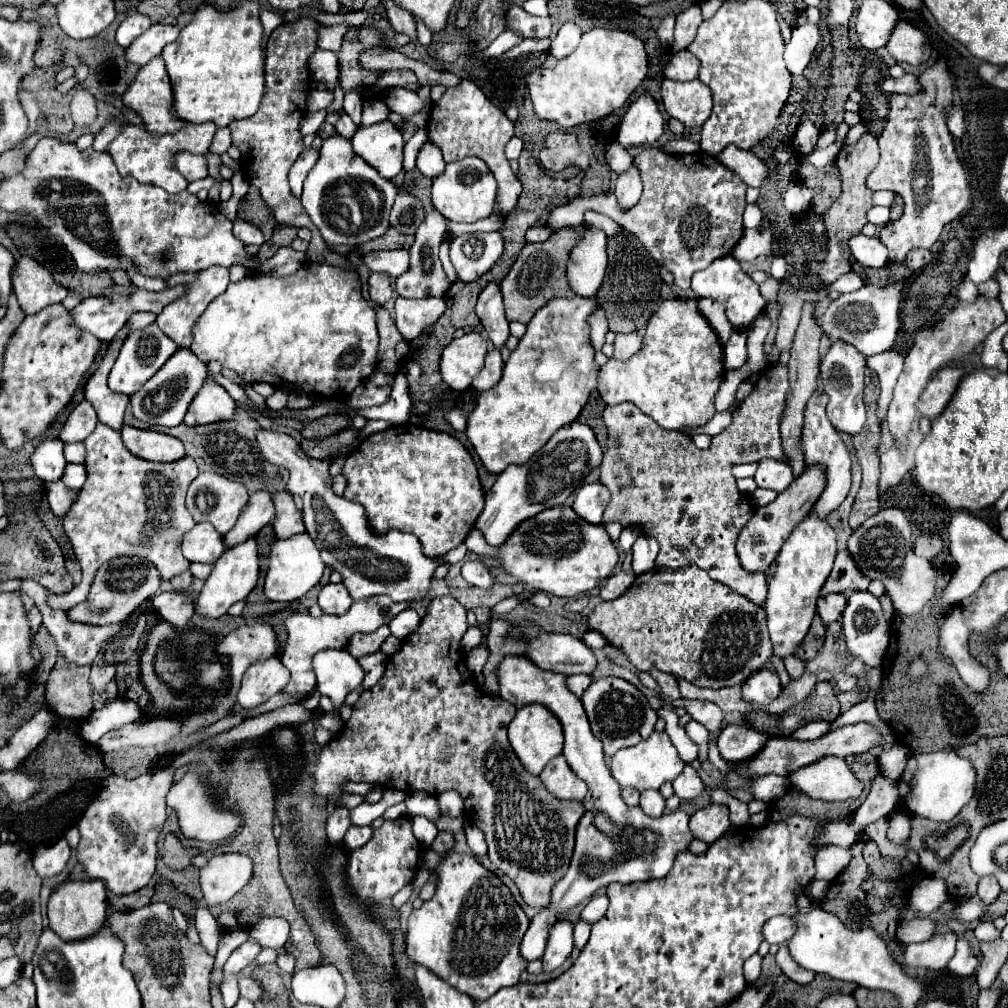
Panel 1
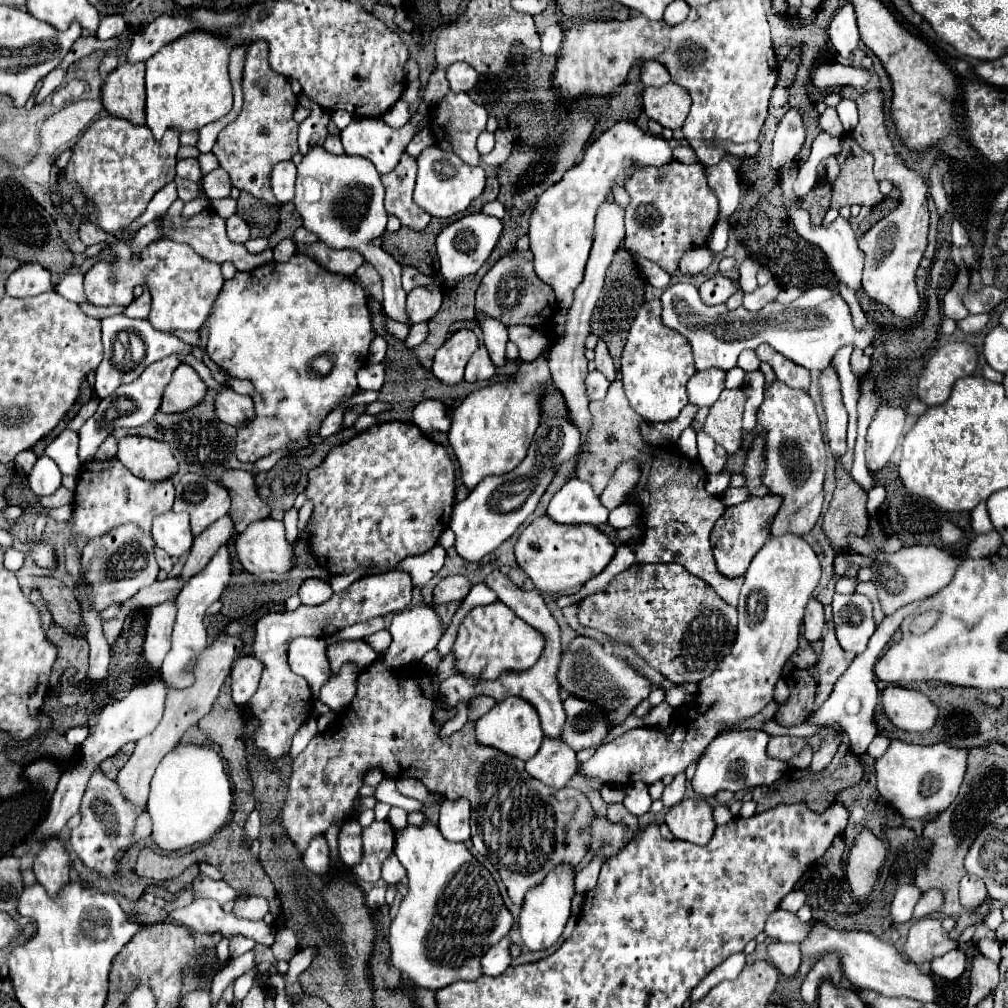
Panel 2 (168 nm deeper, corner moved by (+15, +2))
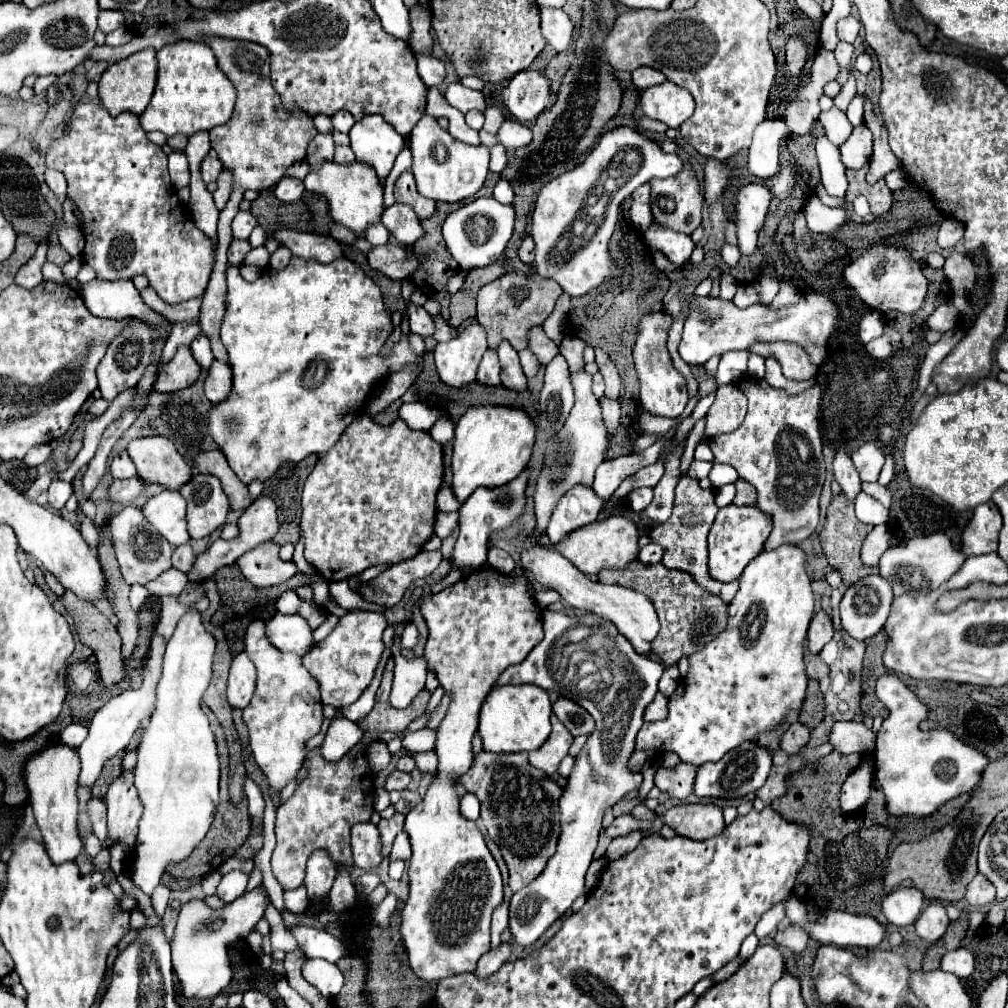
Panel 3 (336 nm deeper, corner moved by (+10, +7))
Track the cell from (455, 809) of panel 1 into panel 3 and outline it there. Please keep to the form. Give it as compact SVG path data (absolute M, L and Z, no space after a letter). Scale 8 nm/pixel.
M392 771L388 781L386 781L386 791L406 791L412 781L410 773L404 771Z

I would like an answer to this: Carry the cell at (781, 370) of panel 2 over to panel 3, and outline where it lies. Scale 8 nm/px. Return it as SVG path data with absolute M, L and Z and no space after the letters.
M774 343L774 345L754 345L752 353L762 357L774 357L782 365L782 373L792 381L810 381L816 375L816 367L812 365L808 353L798 349L798 345Z

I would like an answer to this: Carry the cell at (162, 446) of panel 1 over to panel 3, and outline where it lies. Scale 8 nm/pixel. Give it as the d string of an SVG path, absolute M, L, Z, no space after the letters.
M166 437L134 439L126 451L136 465L138 475L148 483L160 483L166 489L180 489L192 477L190 465Z

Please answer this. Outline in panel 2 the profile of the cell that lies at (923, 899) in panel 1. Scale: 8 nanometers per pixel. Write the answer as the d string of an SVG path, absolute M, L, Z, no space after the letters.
M899 884L895 898L891 902L891 920L893 924L905 924L913 916L913 908L917 900L921 898L921 892L915 884Z

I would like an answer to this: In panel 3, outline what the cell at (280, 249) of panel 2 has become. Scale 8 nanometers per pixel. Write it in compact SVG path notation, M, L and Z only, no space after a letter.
M280 245L280 247L270 255L270 263L268 263L268 265L270 265L272 269L284 269L284 267L288 265L288 261L290 261L290 259L292 259L290 249Z

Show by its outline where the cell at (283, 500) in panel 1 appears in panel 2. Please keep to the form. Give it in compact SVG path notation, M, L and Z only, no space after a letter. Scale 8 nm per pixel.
M225 470L219 482L229 490L231 496L229 516L235 522L235 532L243 532L251 522L269 516L269 508L259 498L255 488L255 478L251 472Z

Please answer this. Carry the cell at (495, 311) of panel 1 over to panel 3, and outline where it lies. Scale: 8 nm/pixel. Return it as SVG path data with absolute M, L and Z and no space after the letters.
M502 341L502 343L498 345L496 353L498 353L498 357L500 357L500 367L502 367L502 373L500 373L502 385L508 387L508 389L516 389L516 391L526 389L526 375L524 375L524 371L522 371L520 361L518 361L516 349L514 349L510 343Z

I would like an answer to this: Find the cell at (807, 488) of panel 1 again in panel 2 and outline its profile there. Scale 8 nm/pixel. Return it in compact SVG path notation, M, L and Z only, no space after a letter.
M763 496L763 498L747 498L745 502L737 506L729 506L725 514L717 520L717 524L711 530L711 548L717 562L717 570L727 576L743 576L747 566L751 564L753 556L759 552L759 548L769 540L769 526L773 522L773 516L777 514L781 506L781 498L777 496Z

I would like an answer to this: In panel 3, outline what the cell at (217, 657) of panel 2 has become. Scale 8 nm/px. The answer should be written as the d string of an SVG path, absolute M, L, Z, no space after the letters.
M134 769L122 773L106 793L108 807L108 835L132 851L138 835L138 821L142 817L142 801L134 785Z

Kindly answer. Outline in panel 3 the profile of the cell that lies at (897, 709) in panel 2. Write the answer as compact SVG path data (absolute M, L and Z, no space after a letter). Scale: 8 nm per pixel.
M886 673L878 679L876 697L889 711L876 737L874 761L876 779L886 795L890 813L928 817L942 803L974 789L982 777L982 769L988 765L988 759L980 751L958 741L947 729L920 731L919 723L928 717L928 707L896 675Z

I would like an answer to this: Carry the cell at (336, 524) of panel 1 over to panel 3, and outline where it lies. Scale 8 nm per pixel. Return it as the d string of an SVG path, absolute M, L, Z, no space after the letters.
M214 361L214 369L208 371L204 391L206 391L206 397L212 405L220 405L222 401L226 401L226 397L230 397L230 391L232 391L230 367L220 361Z

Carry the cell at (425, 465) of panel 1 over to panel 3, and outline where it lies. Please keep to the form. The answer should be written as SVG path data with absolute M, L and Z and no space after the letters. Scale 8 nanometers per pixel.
M368 413L356 417L340 435L334 449L330 449L312 473L302 491L302 531L304 557L328 581L342 581L362 573L374 565L394 565L420 553L422 545L434 535L436 495L444 481L442 445L426 431L416 431L404 419L390 425L376 425Z

